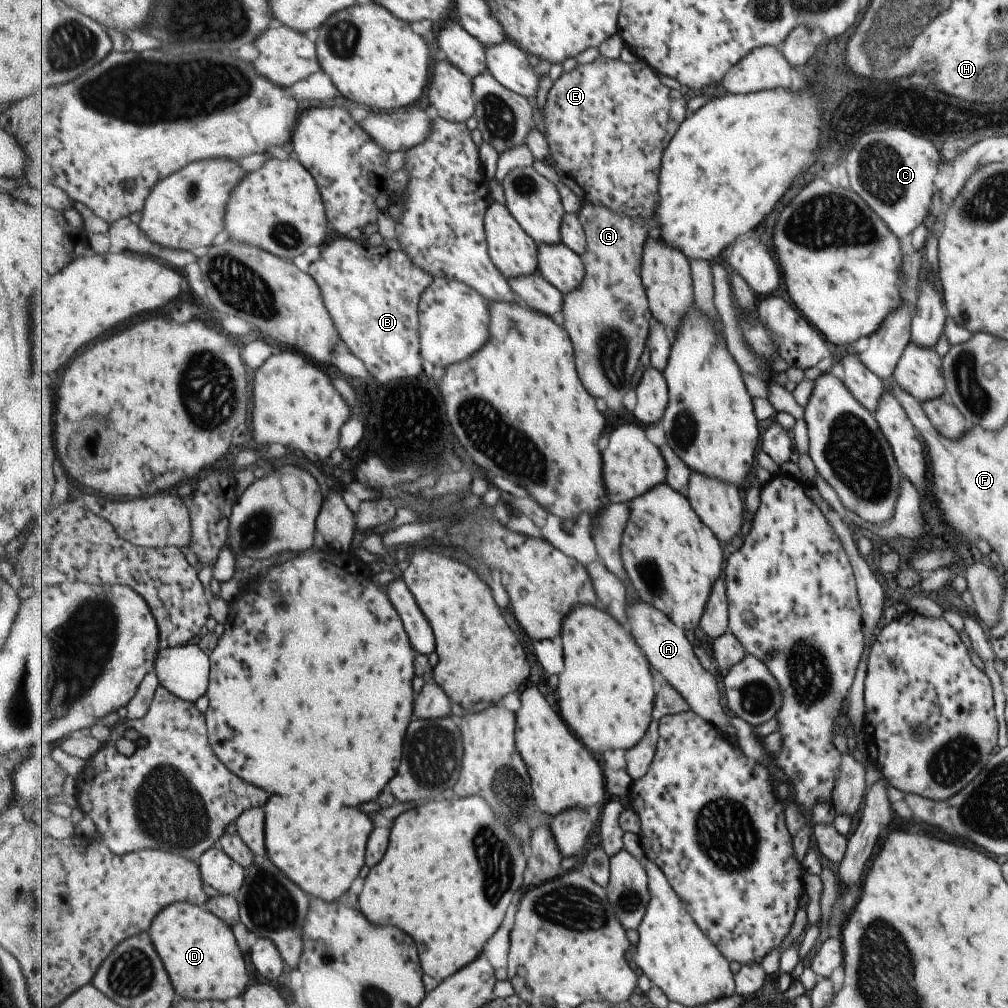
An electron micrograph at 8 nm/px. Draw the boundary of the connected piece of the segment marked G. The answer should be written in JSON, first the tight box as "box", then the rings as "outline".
{"box":[561,201,659,410],"outline":[[[588,201],[583,204],[580,219],[588,241],[588,252],[582,256],[586,276],[575,292],[564,296],[561,322],[574,345],[575,357],[579,360],[579,372],[583,372],[583,384],[587,384],[591,392],[595,392],[595,398],[603,398],[605,402],[609,402],[611,410],[620,410],[623,398],[633,390],[633,376],[639,368],[639,360],[650,336],[649,324],[651,318],[654,318],[642,282],[642,264],[647,240],[659,228],[659,224],[655,218],[641,220],[627,214],[615,214],[603,204]]]}

